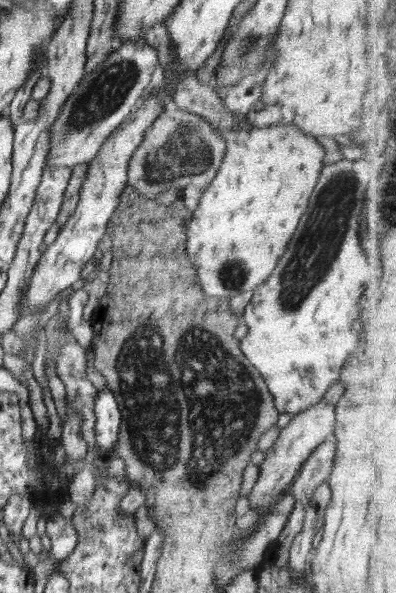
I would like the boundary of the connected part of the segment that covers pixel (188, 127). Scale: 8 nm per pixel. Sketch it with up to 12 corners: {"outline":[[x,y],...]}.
{"outline":[[166,107],[133,153],[127,183],[148,199],[206,187],[225,139]]}

